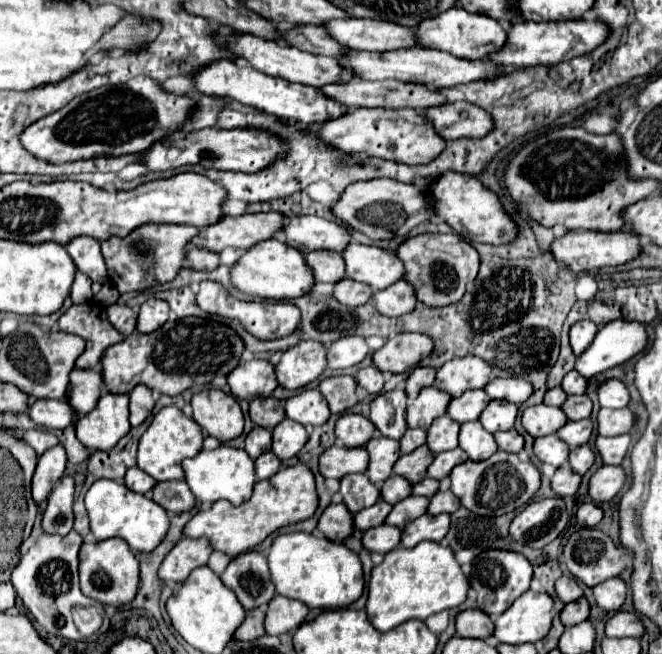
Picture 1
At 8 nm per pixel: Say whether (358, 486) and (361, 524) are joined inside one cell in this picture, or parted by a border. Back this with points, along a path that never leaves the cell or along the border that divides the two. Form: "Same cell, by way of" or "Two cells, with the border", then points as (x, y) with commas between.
Two cells, with the border (353, 515), (356, 512), (360, 512), (360, 510), (364, 510), (364, 508), (370, 508), (370, 506), (373, 506), (380, 499)

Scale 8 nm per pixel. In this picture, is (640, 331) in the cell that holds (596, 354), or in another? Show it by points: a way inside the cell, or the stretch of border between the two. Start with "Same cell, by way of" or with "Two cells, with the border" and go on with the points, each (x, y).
Same cell, by way of (618, 336)

